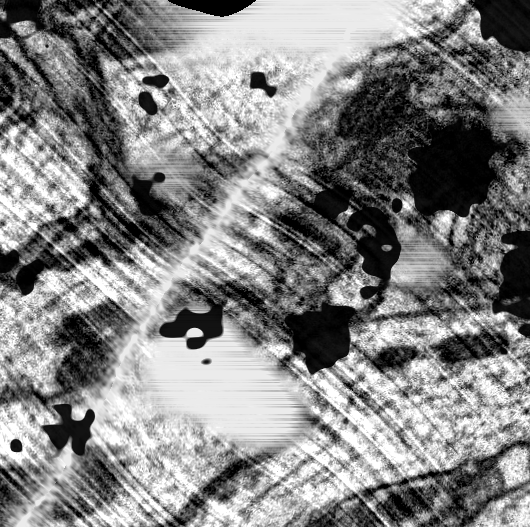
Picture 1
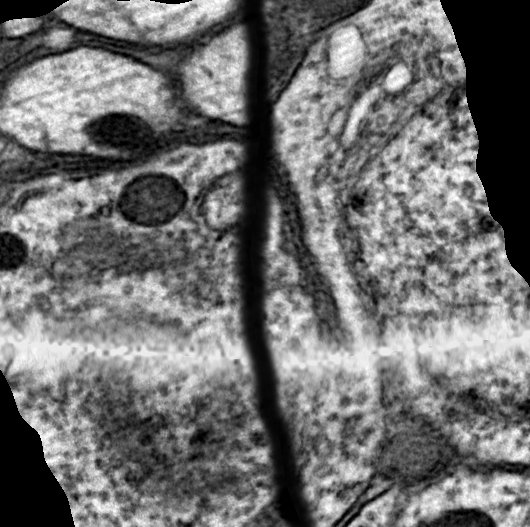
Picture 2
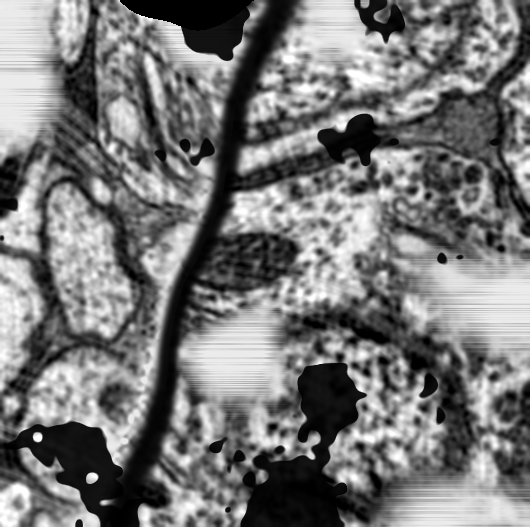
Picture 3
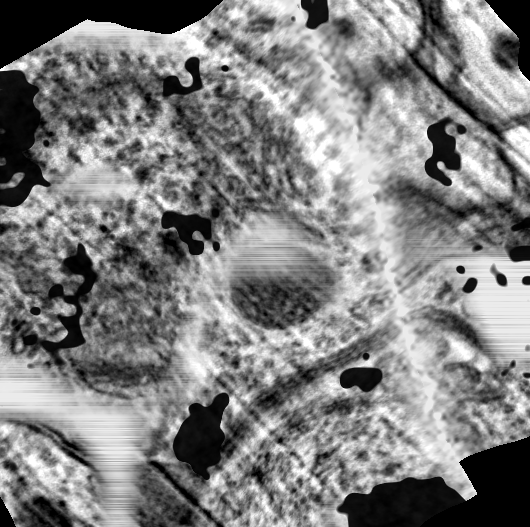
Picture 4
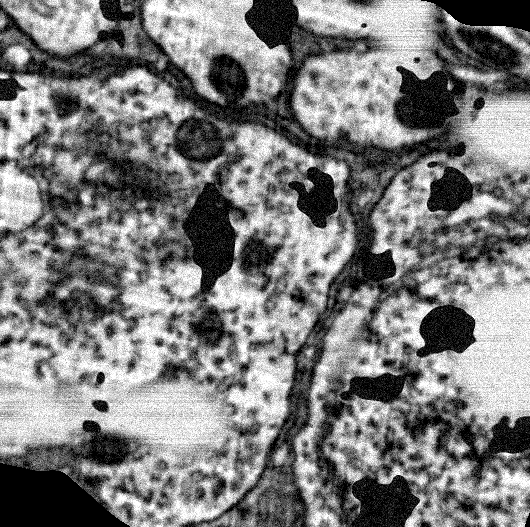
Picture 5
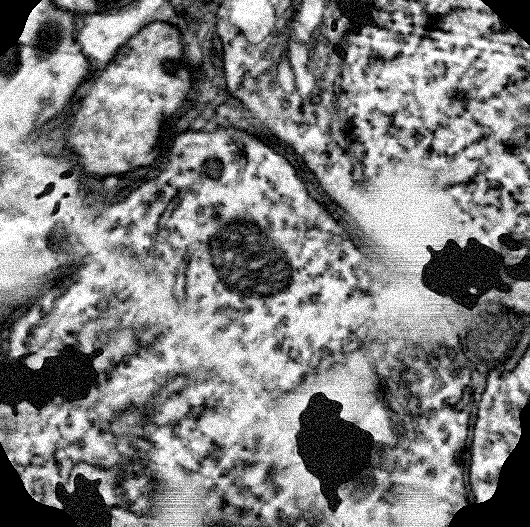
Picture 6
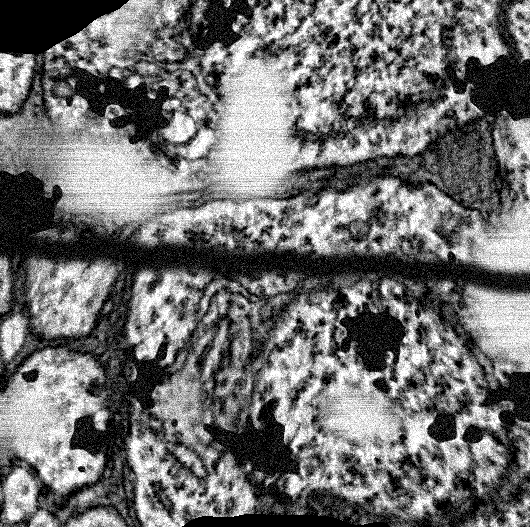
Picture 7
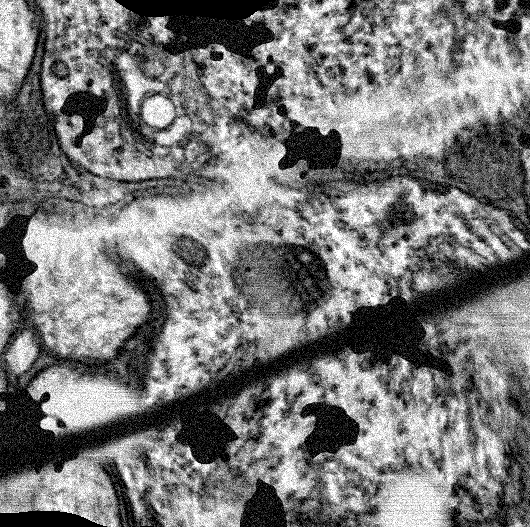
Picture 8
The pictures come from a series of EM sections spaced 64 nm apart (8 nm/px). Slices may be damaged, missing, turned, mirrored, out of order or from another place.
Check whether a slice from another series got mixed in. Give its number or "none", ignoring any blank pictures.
1

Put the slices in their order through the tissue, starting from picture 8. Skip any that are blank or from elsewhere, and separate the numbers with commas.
8, 7, 4, 3, 6, 2, 5

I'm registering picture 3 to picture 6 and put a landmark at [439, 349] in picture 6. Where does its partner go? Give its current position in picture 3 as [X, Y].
[446, 174]

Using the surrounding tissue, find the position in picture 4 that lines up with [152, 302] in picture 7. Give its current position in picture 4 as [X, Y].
[335, 160]

